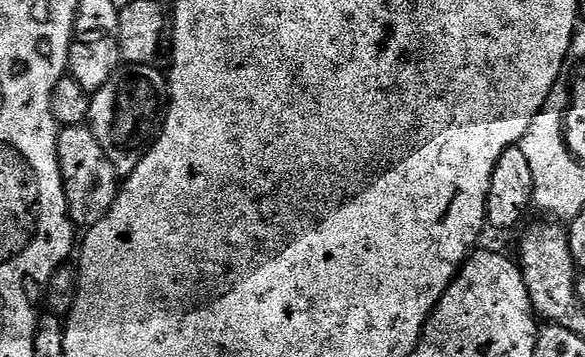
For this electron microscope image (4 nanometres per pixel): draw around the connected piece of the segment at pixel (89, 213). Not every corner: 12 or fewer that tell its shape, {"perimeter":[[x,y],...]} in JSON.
{"perimeter":[[88,124],[66,125],[57,158],[69,218],[87,231],[119,175]]}

